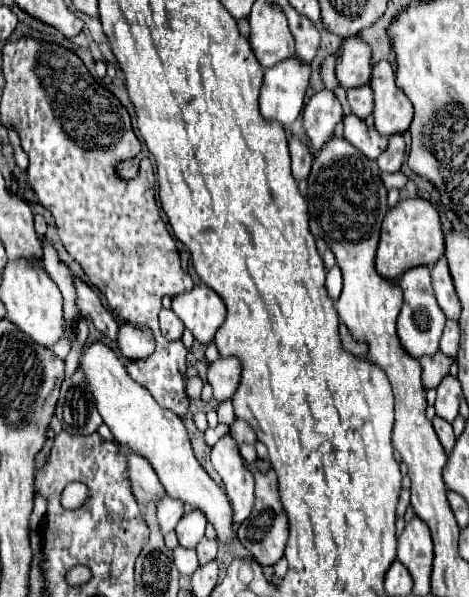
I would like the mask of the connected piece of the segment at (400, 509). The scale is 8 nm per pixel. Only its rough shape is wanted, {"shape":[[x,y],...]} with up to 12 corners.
{"shape":[[404,485],[398,497],[396,517],[404,517],[410,505],[410,489]]}

